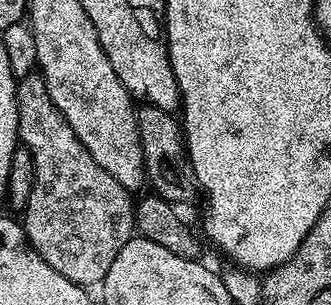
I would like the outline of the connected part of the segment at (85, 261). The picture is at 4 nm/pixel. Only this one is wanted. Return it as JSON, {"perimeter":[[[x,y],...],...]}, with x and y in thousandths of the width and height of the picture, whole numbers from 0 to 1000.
{"perimeter":[[[100,230],[57,252],[48,282],[48,344],[54,348],[54,426],[60,430],[57,469],[85,485],[103,518],[103,623],[91,623],[85,672],[66,689],[73,761],[82,767],[88,793],[103,807],[103,820],[115,820],[115,833],[127,833],[127,846],[139,846],[139,859],[151,859],[151,872],[163,872],[163,885],[175,885],[175,898],[187,898],[187,911],[211,911],[211,925],[245,938],[269,938],[266,931],[299,934],[320,911],[320,885],[332,885],[344,846],[356,846],[356,820],[369,820],[369,807],[381,807],[381,793],[396,787],[405,770],[411,698],[405,692],[402,633],[375,620],[341,570],[332,570],[329,561],[314,557],[296,544],[296,534],[284,531],[284,518],[272,511],[272,495],[239,462],[233,439],[224,439],[211,407],[178,367],[175,348],[163,341],[160,325],[151,321],[139,269],[118,233]]]}

